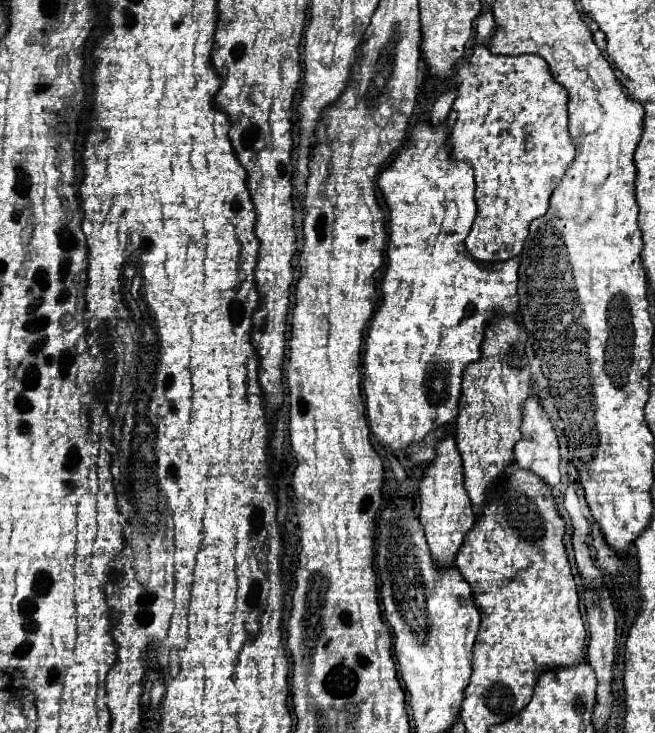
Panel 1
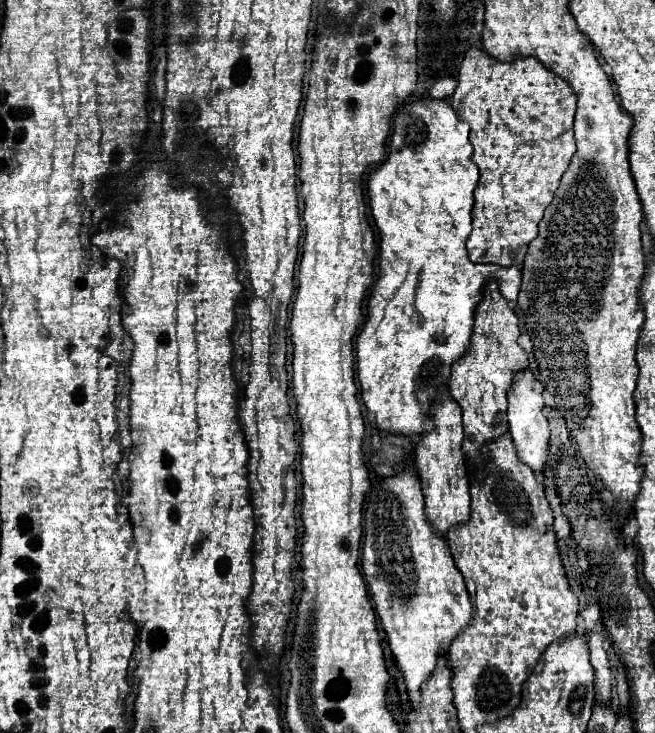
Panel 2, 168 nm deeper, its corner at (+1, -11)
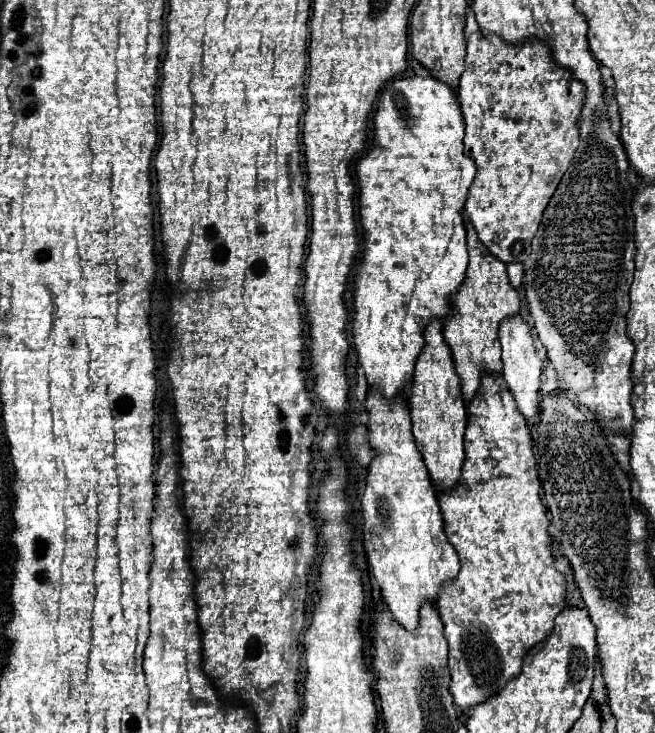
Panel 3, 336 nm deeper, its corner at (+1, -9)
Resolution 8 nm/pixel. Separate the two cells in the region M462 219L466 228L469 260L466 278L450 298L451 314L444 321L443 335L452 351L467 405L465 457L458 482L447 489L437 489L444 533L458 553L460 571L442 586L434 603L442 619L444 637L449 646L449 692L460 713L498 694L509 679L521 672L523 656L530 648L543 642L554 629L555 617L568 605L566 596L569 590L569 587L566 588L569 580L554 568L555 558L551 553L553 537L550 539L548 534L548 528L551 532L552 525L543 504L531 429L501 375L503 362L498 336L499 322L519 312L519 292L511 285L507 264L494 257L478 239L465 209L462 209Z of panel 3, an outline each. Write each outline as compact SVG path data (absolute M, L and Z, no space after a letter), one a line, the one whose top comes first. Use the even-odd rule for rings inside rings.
M465 209L462 219L466 228L468 266L466 278L450 298L451 314L444 321L443 335L446 344L452 351L456 373L460 376L465 405L472 401L480 387L482 375L501 375L501 343L498 336L499 322L519 312L521 301L519 292L509 280L507 264L492 253L480 242L476 229Z
M482 375L481 384L476 391L476 395L473 395L472 401L467 404L467 417L468 423L464 433L465 457L460 479L454 486L444 490L437 489L438 504L440 505L444 522L444 533L447 534L450 544L458 553L460 571L458 571L457 576L442 586L437 601L434 603L442 619L444 637L449 646L448 668L451 675L449 692L452 694L454 704L460 713L471 710L479 702L484 702L487 698L498 694L498 691L502 690L502 687L509 682L509 679L515 678L521 672L523 656L528 653L530 648L543 642L551 634L551 630L554 629L555 617L562 610L565 610L566 605L568 605L566 596L569 590L569 587L566 588L566 583L569 583L569 580L554 568L555 558L551 553L553 537L550 539L550 534L548 534L548 528L551 532L552 525L545 504L543 504L540 479L537 471L537 459L535 458L535 451L533 451L535 443L532 436L530 436L531 429L524 415L518 410L514 396L510 393L503 375Z

